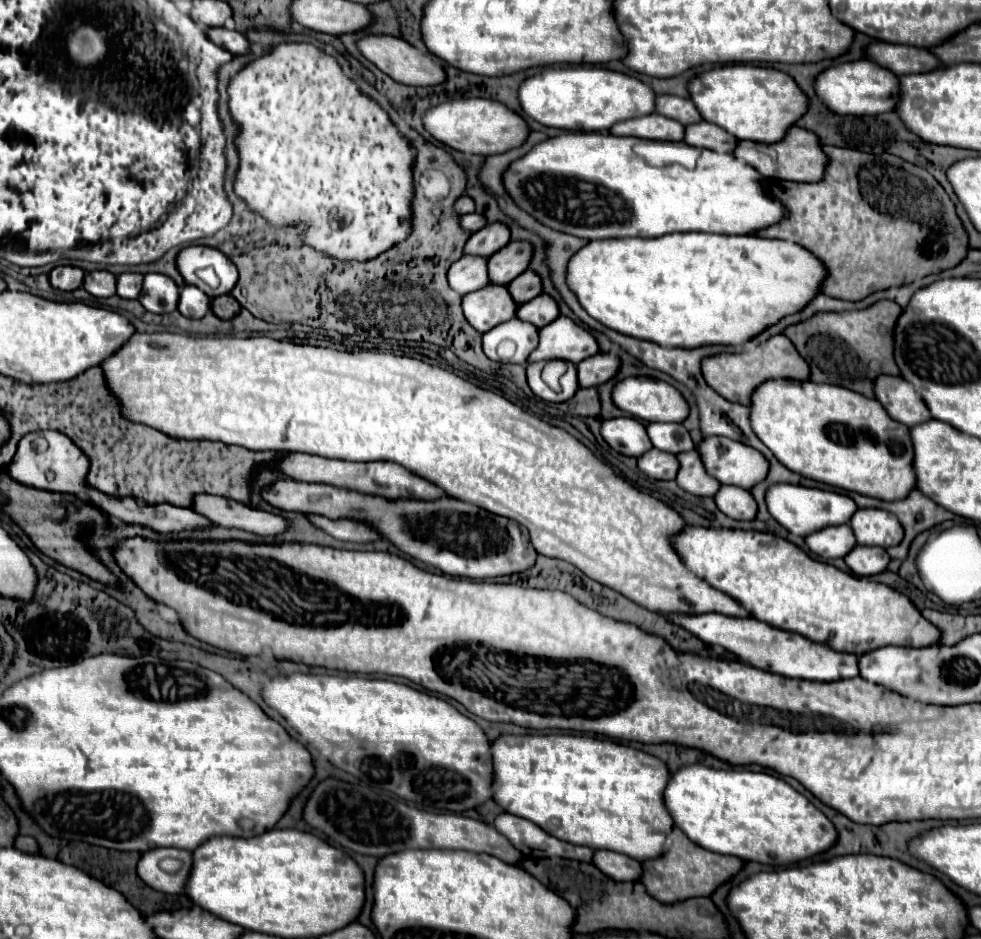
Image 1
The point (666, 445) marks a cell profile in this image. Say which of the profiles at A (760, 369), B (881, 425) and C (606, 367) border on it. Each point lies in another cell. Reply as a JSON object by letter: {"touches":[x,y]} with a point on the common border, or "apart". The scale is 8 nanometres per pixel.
{"A":"apart","B":"apart","C":"apart"}

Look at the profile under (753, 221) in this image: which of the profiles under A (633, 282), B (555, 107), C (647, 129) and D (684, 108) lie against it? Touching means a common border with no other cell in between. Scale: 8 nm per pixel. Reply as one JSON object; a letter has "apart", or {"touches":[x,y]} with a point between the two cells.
{"A":{"touches":[671,233]},"B":{"touches":[587,131]},"C":{"touches":[622,135]},"D":"apart"}

